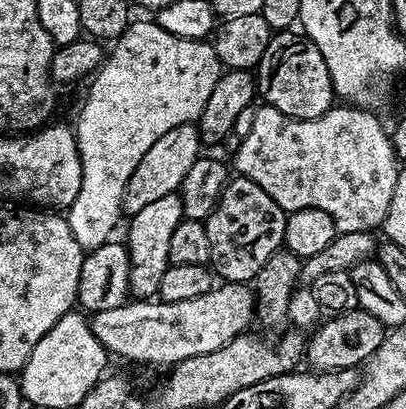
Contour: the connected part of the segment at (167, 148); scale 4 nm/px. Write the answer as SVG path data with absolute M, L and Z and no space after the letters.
M196 122L175 125L175 129L167 129L147 153L143 153L143 161L135 165L135 173L127 181L125 196L121 202L124 214L132 217L139 213L139 209L144 209L146 205L152 205L158 197L167 197L174 193L180 192L183 177L191 170L191 165L202 154L203 140Z

